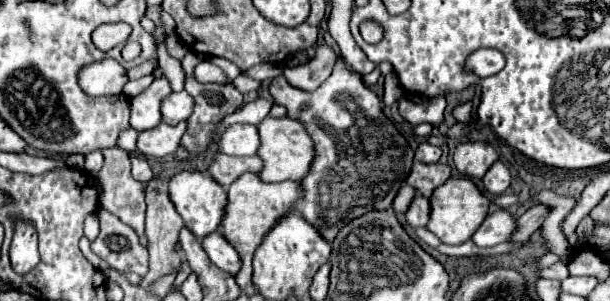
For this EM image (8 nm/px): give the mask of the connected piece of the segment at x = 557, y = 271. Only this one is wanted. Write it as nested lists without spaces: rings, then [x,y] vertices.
[[[555,262],[553,266],[549,266],[549,268],[543,268],[543,270],[539,272],[539,277],[563,280],[563,278],[567,278],[567,276],[569,276],[569,272],[567,272],[567,268],[565,268],[565,266],[567,266],[565,262]]]

